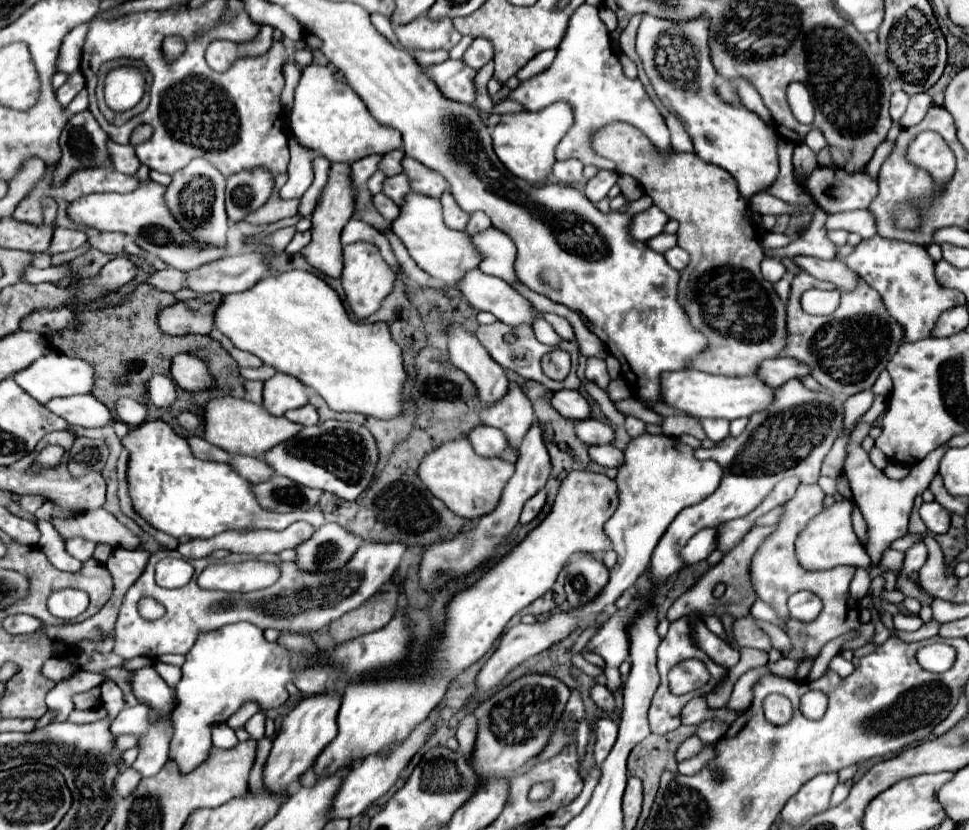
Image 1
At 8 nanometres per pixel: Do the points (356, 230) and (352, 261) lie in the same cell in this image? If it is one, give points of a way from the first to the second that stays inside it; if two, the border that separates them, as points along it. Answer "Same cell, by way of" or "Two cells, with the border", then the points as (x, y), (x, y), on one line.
Two cells, with the border (342, 246), (348, 245), (350, 242), (359, 241), (372, 243), (380, 249), (384, 262), (387, 262), (388, 266), (392, 267)

